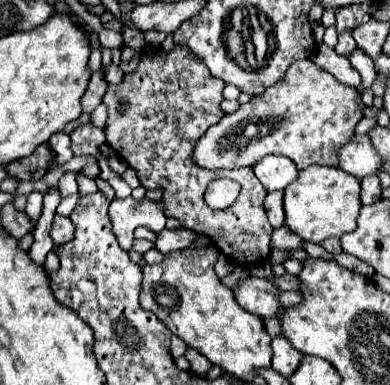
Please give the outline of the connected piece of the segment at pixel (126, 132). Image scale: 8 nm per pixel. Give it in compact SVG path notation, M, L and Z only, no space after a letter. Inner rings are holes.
M147 45L141 51L137 69L133 73L127 73L119 85L109 85L109 89L103 97L103 103L107 105L107 111L109 111L105 135L107 135L107 143L115 149L115 153L121 159L125 159L129 167L133 167L137 171L137 177L145 189L163 189L161 203L163 203L165 217L175 217L185 227L211 237L213 243L221 249L221 253L225 253L233 263L253 265L253 263L265 261L271 253L273 227L269 227L267 213L263 207L263 201L267 197L265 187L259 183L259 179L255 177L251 167L233 169L233 171L231 169L209 171L209 169L201 169L199 165L193 165L193 145L205 135L205 131L209 127L213 127L217 121L221 121L221 115L225 115L221 109L221 103L225 99L223 87L225 87L225 81L213 77L209 73L209 69L205 69L205 65L201 65L201 59L193 57L193 53L189 53L183 45L175 45L173 51L163 51L161 47ZM121 99L125 99L129 103L127 113L119 113ZM217 177L229 177L229 179L241 183L241 193L239 193L237 201L231 207L221 209L221 211L211 209L203 199L207 183Z

